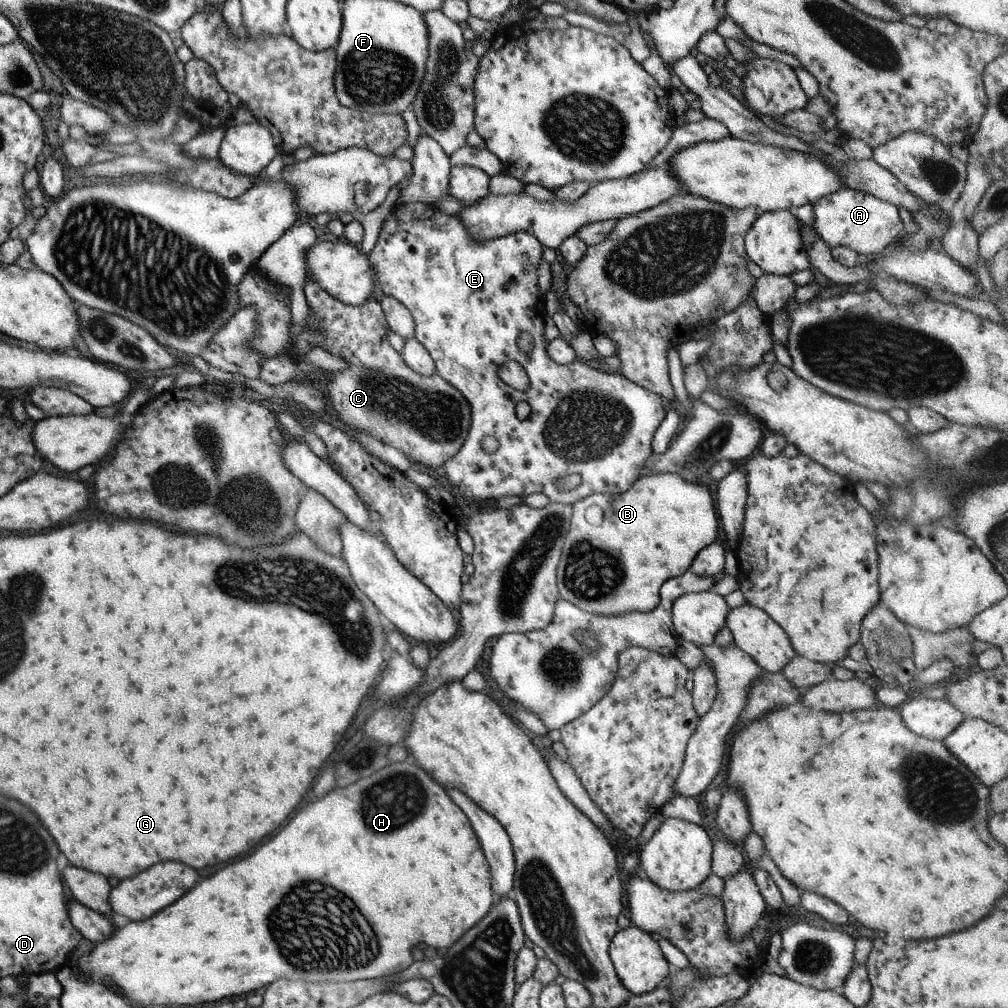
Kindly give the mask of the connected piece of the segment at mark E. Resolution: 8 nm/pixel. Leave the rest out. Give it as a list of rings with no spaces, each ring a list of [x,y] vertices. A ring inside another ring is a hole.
[[[416,202],[396,205],[394,209],[391,208],[387,218],[383,221],[373,249],[366,255],[372,267],[371,274],[374,277],[374,282],[379,294],[392,296],[407,308],[413,319],[413,337],[417,342],[420,342],[429,353],[432,363],[434,364],[435,373],[438,373],[440,377],[443,377],[443,380],[446,380],[451,386],[454,386],[463,395],[467,404],[470,405],[470,425],[467,436],[461,448],[459,448],[449,460],[444,462],[443,470],[445,471],[445,478],[447,478],[446,482],[448,482],[451,487],[455,486],[469,502],[486,507],[485,509],[497,508],[497,506],[494,506],[493,501],[497,501],[503,497],[521,498],[533,493],[544,494],[550,502],[572,505],[574,502],[588,497],[593,493],[617,495],[626,492],[631,487],[631,484],[641,475],[641,472],[643,472],[643,465],[652,454],[649,446],[651,436],[653,436],[657,424],[663,419],[668,408],[667,403],[657,396],[657,394],[648,392],[645,388],[633,384],[633,382],[624,378],[619,372],[606,368],[604,371],[600,372],[597,368],[594,369],[587,366],[587,364],[583,364],[579,358],[576,358],[568,365],[558,365],[547,356],[547,342],[544,337],[546,304],[544,294],[539,291],[536,285],[535,273],[538,265],[537,262],[541,260],[542,249],[543,247],[537,242],[534,236],[522,232],[505,235],[504,237],[484,241],[483,243],[477,243],[469,237],[468,231],[455,215],[445,215],[430,204]],[[523,331],[530,334],[531,338],[533,338],[533,348],[526,354],[519,352],[519,348],[517,348],[517,338],[519,338],[519,334]],[[506,360],[517,361],[523,366],[529,380],[529,387],[525,392],[516,391],[499,379],[497,366]],[[521,400],[524,400],[529,405],[530,414],[524,421],[520,422],[515,415],[515,405]],[[485,436],[493,436],[499,443],[499,447],[495,450],[495,453],[487,454],[487,452],[483,452],[481,449],[481,438],[485,438]],[[569,474],[579,474],[580,485],[573,489],[559,490],[555,482],[557,482],[559,478],[563,478],[563,476],[569,476]]]

